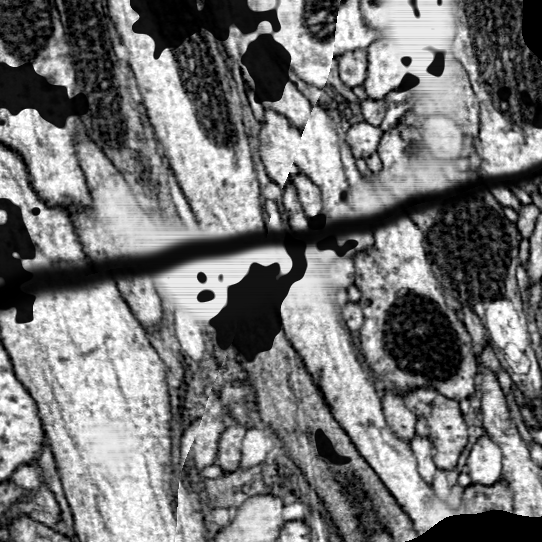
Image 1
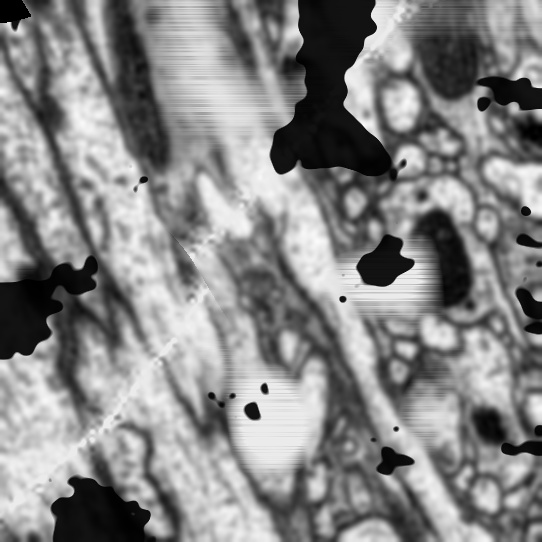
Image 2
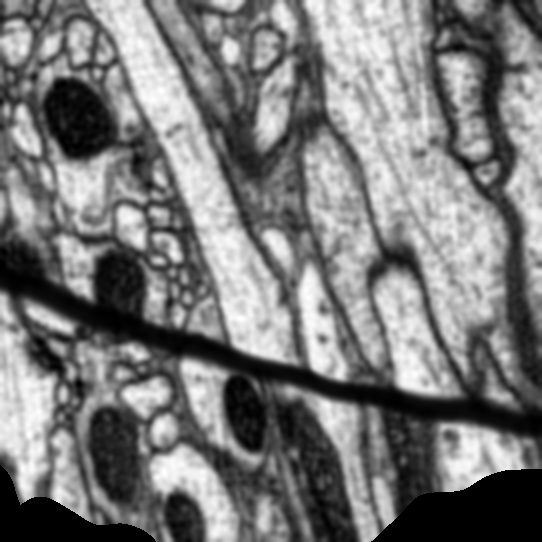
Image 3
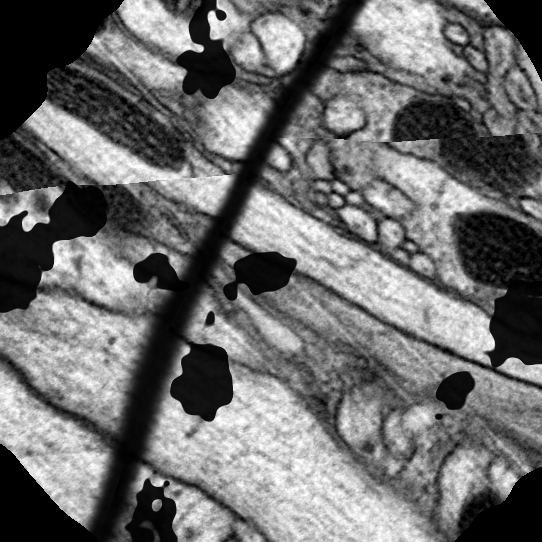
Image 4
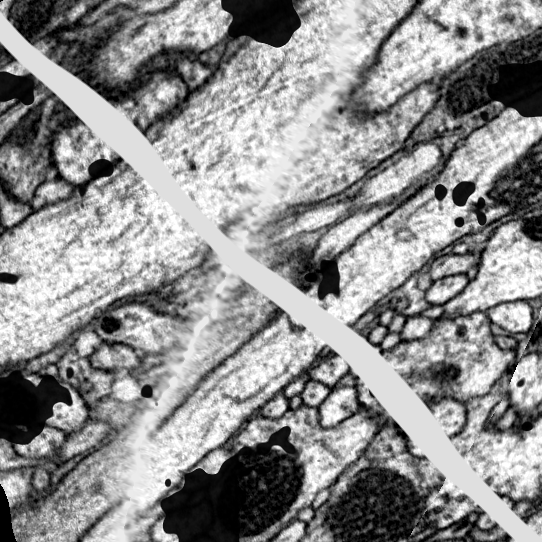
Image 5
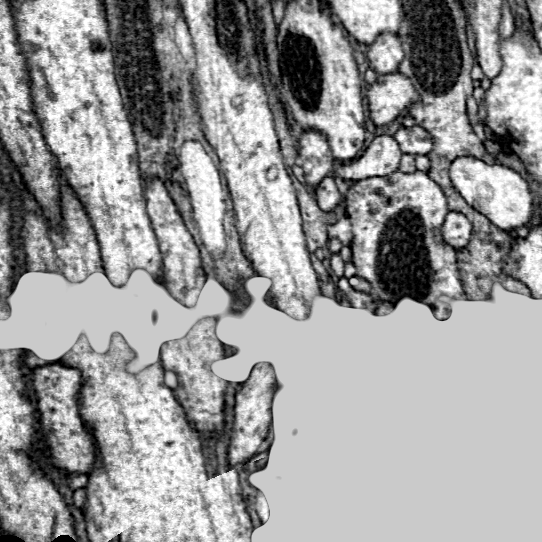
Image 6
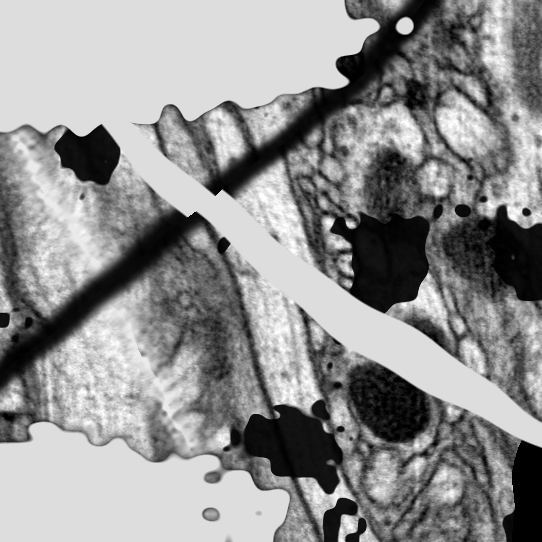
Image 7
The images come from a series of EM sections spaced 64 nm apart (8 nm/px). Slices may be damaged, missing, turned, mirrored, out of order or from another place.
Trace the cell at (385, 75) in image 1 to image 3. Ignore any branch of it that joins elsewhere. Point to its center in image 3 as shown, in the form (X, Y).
(144, 397)

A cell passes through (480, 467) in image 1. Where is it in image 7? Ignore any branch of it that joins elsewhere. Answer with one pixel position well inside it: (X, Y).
(446, 486)

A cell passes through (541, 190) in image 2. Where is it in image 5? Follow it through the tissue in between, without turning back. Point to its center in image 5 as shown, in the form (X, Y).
(529, 381)

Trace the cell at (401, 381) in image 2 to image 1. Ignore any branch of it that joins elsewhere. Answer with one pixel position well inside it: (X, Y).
(353, 316)

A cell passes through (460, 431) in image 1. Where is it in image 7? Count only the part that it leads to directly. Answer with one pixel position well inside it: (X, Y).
(383, 472)

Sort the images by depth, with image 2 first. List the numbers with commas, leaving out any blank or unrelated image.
2, 6, 3, 7, 5, 4, 1

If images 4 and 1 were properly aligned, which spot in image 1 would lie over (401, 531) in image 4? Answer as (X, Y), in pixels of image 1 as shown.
(185, 526)

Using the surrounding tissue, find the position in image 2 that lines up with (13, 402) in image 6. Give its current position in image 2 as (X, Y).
(75, 468)

